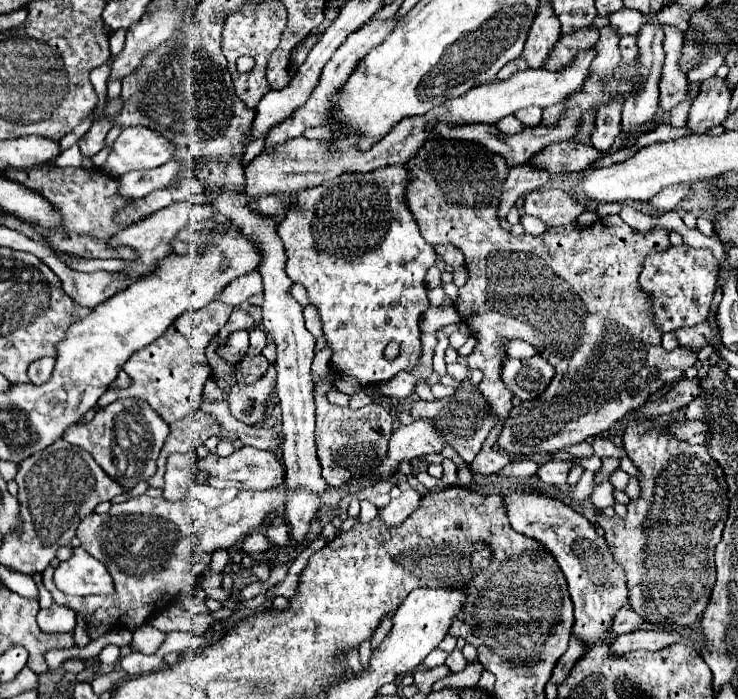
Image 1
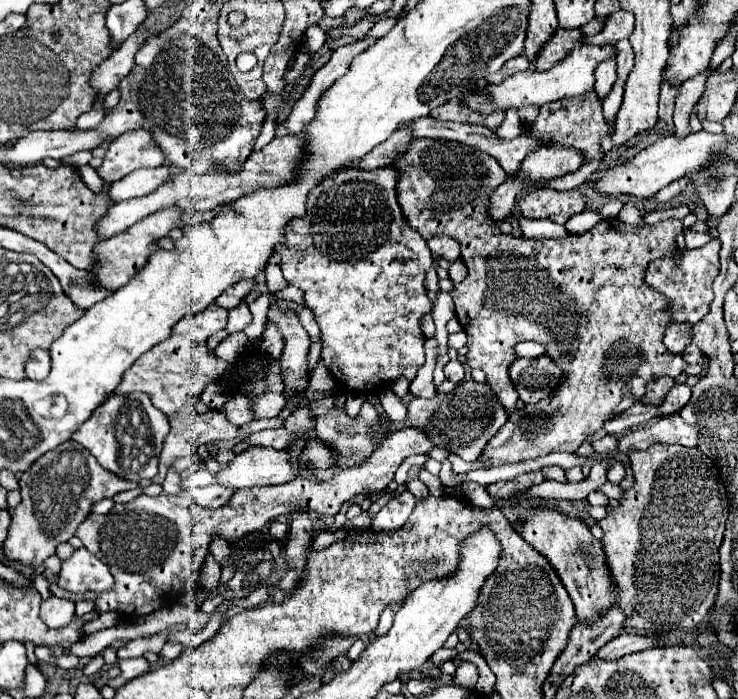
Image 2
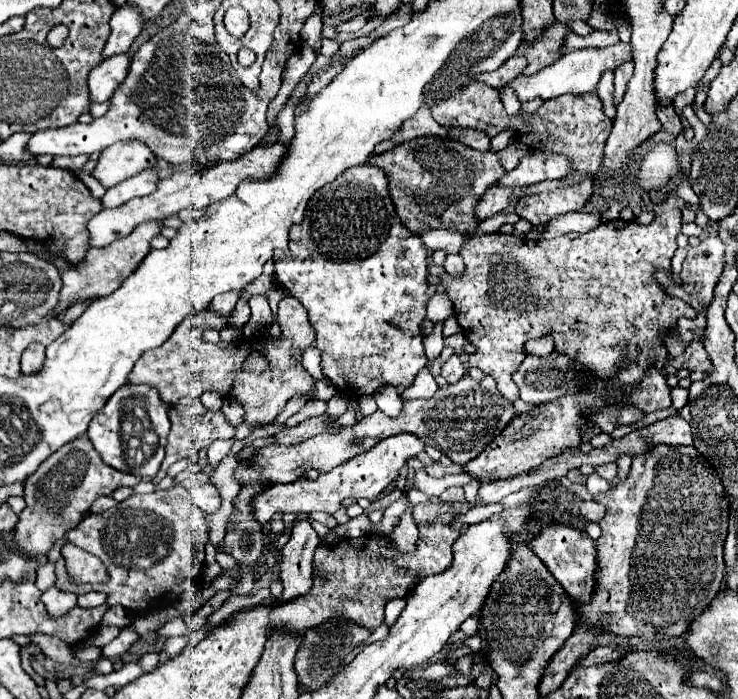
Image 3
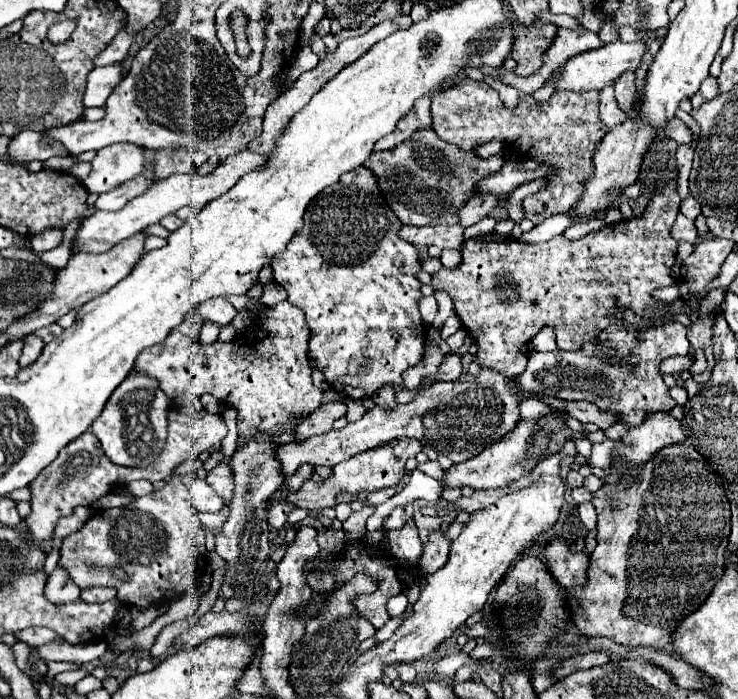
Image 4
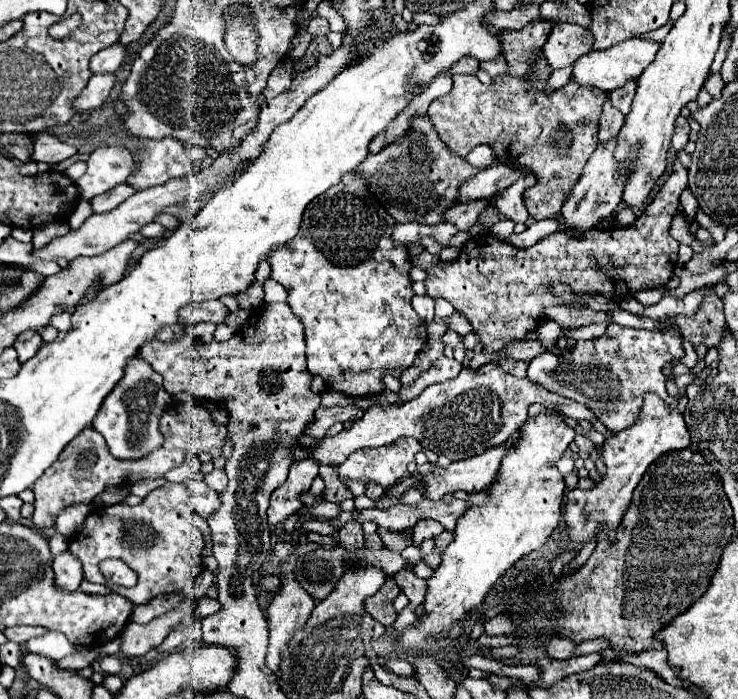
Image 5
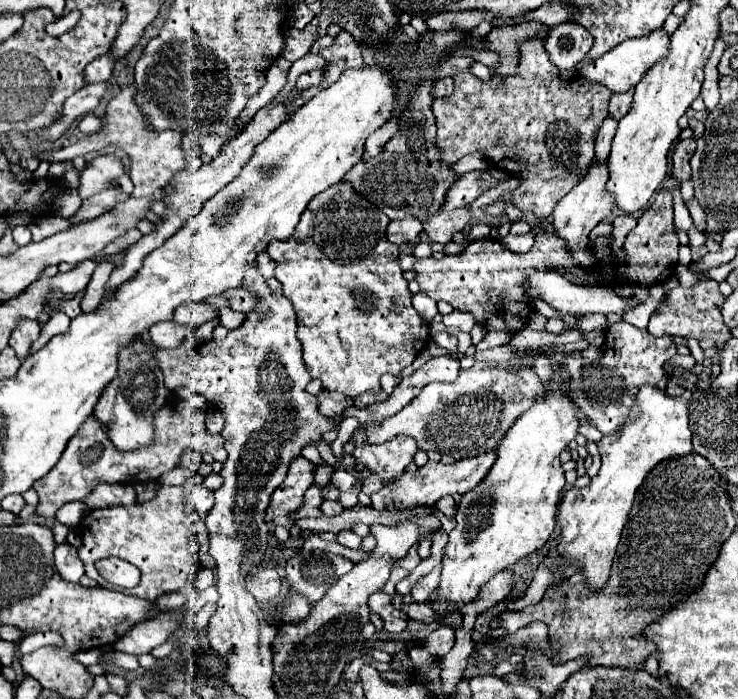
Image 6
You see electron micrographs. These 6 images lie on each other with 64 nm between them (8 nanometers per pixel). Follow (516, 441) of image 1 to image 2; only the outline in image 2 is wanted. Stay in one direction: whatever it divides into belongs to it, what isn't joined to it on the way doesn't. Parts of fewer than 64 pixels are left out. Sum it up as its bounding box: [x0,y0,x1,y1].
[394,138,688,466]

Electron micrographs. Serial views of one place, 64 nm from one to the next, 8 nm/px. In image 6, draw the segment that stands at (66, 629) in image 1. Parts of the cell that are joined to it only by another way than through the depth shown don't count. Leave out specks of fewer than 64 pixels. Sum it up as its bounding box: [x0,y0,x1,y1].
[54,544,84,582]

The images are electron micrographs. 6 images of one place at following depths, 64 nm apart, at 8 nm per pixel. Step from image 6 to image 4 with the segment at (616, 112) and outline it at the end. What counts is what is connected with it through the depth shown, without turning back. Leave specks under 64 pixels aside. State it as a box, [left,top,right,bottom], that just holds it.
[614,72,634,104]

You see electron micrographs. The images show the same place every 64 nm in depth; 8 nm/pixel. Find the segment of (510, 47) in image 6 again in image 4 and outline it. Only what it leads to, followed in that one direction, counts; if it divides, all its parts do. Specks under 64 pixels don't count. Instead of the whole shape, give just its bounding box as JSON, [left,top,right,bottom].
[512,22,558,76]

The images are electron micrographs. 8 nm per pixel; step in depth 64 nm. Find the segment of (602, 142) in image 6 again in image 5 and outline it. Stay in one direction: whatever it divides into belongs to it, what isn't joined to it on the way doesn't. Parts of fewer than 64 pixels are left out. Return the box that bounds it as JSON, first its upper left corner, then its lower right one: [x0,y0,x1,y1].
[598,98,624,142]

